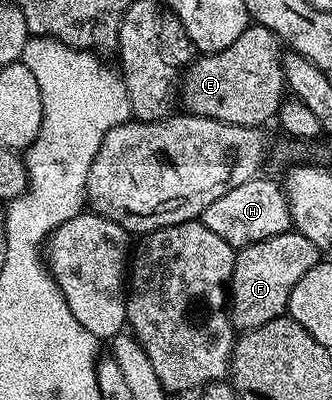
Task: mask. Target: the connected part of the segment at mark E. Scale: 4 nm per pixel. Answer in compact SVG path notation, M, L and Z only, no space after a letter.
M250 23L246 27L246 31L242 31L242 35L238 35L238 39L234 39L234 43L230 43L230 47L226 47L222 51L217 53L206 53L197 56L197 61L189 67L188 70L183 70L182 80L178 85L178 101L187 112L198 115L199 117L209 117L210 119L218 119L222 123L234 123L235 125L241 125L242 127L250 127L251 125L257 127L267 126L267 121L277 116L280 111L280 102L285 100L286 97L286 86L284 83L284 63L282 60L282 42L279 37L276 37L271 33L266 27L257 25L255 23Z

